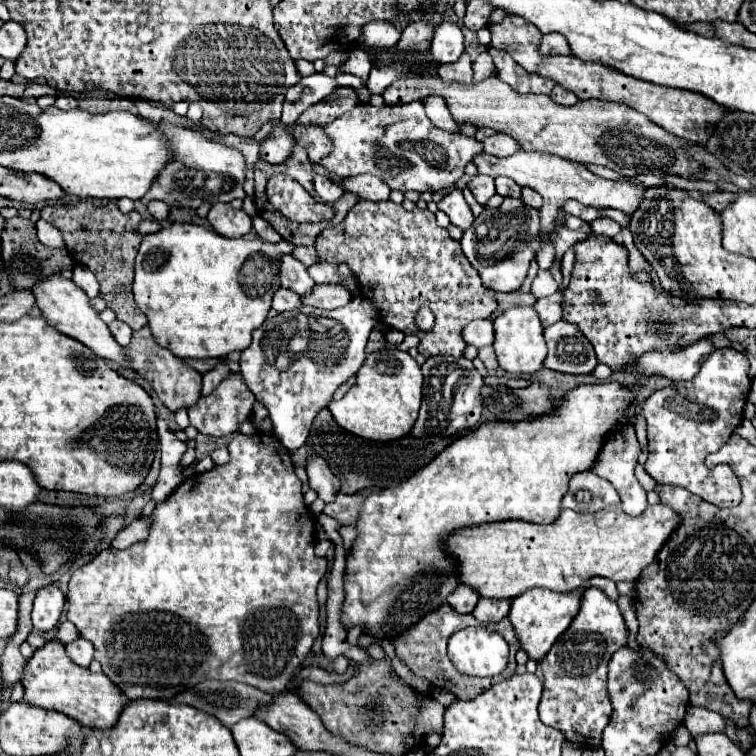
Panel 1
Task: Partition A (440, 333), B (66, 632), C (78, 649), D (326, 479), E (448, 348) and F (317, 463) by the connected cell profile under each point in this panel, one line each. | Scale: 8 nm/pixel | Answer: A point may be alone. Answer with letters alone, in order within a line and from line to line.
A E
B
C
D F

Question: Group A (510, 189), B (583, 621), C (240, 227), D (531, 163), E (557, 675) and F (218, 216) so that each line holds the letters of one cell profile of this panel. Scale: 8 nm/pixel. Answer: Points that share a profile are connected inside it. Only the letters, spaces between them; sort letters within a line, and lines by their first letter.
A
B E
C F
D

